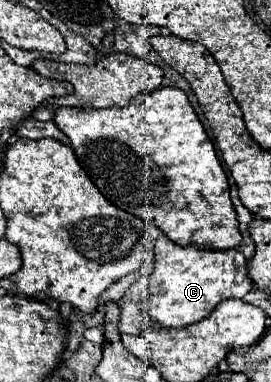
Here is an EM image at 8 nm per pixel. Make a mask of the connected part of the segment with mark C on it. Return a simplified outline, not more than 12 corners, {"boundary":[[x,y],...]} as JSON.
{"boundary":[[155,240],[121,334],[185,328],[251,290],[239,250]]}

